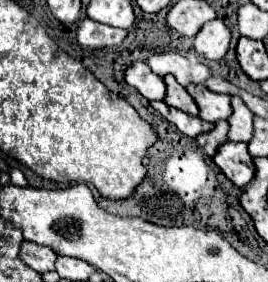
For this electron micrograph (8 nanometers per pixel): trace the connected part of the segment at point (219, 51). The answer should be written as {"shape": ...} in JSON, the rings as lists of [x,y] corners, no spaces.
{"shape":[[[217,18],[213,22],[207,22],[199,30],[199,34],[193,38],[193,48],[197,50],[199,56],[207,60],[221,60],[229,50],[229,42],[231,42],[231,32],[223,24],[223,20]]]}

